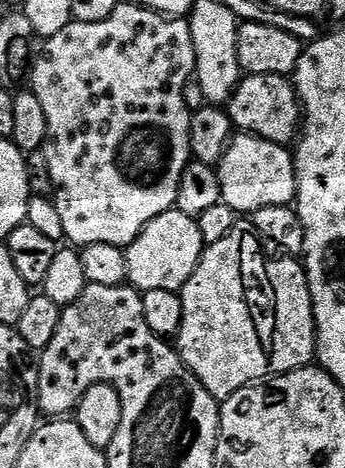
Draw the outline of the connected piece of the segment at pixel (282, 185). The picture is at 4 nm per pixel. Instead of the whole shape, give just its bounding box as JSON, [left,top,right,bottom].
[216,132,298,215]

